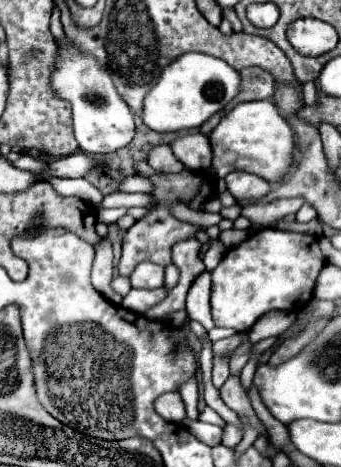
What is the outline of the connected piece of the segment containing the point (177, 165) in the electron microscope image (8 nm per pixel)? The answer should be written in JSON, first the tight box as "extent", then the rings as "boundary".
{"extent":[147,144,185,174],"boundary":[[[161,144],[157,148],[153,148],[149,152],[149,158],[147,158],[149,166],[153,166],[155,170],[163,170],[165,174],[173,174],[173,172],[183,172],[185,166],[175,158],[175,154],[171,152],[169,146]]]}

